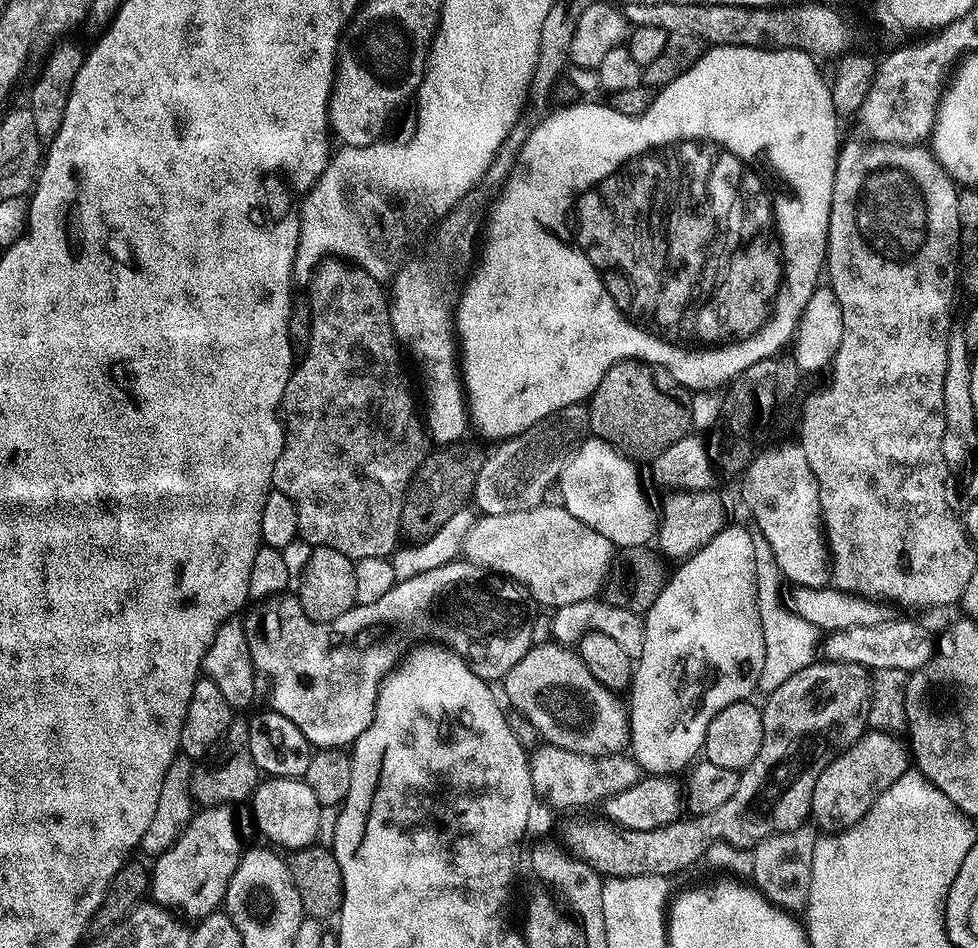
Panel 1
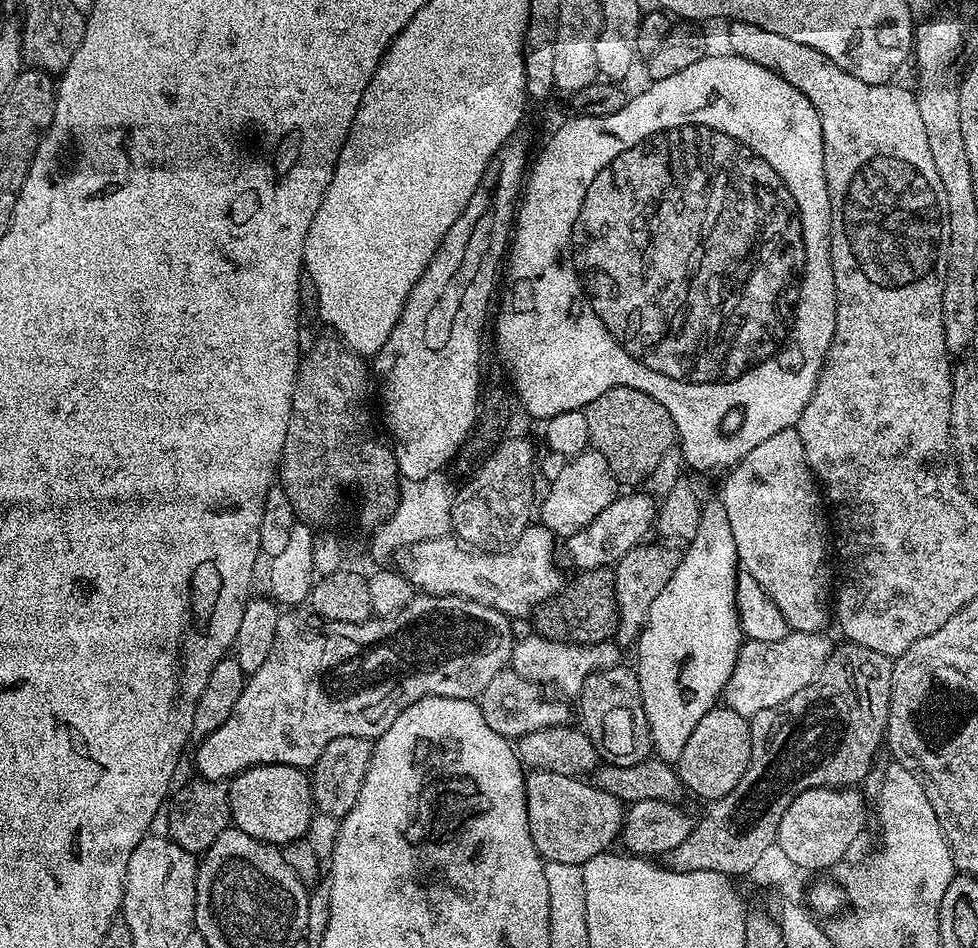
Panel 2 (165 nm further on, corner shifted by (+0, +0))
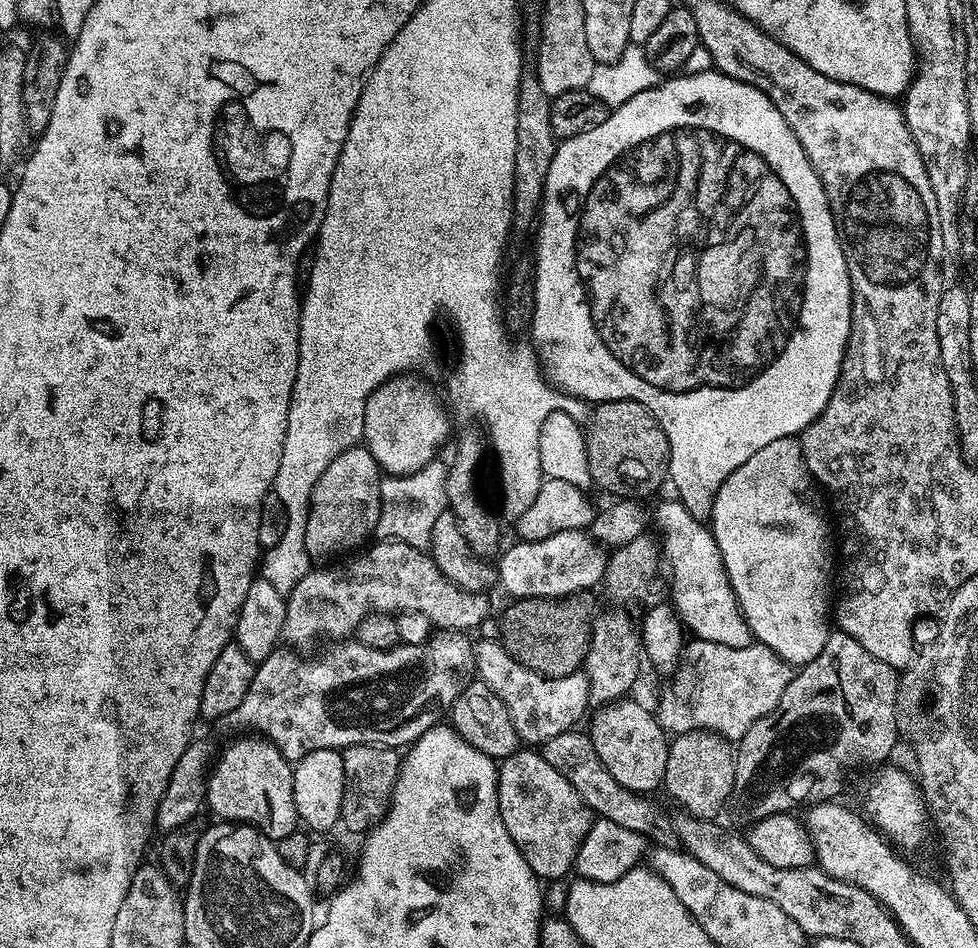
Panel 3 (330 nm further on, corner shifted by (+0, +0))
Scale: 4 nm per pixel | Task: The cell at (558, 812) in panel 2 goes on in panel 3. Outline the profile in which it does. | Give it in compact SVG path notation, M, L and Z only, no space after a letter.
M536 750L524 751L528 752L512 752L498 764L496 790L502 826L506 826L514 846L518 846L537 878L544 882L563 881L564 875L573 871L578 846L582 846L582 838L590 830L594 813L544 755Z

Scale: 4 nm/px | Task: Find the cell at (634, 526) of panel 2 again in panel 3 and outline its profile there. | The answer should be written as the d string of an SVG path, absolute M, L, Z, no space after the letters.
M582 530L578 531L559 531L558 534L551 535L550 538L544 538L540 540L530 541L517 541L516 544L512 545L508 550L507 548L499 555L496 569L497 579L500 586L504 586L505 590L510 594L509 597L513 599L562 599L565 596L579 595L587 592L586 590L596 587L603 581L605 566L607 564L607 557L602 554L594 554L592 548L593 545L590 543L589 535Z

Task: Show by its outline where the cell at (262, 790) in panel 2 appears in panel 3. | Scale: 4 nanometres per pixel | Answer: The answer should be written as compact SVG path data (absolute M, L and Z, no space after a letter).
M260 734L248 735L252 736L244 736L226 745L224 753L217 760L215 757L206 776L206 804L221 821L251 824L275 842L298 828L293 765L271 740Z

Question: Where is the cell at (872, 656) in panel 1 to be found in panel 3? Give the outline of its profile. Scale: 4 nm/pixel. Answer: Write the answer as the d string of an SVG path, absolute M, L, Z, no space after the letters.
M695 638L685 643L678 663L675 665L676 673L672 681L660 692L660 701L654 707L654 715L660 725L669 734L681 732L703 732L715 734L729 742L739 742L774 706L778 706L778 698L782 698L782 690L790 686L794 675L793 665L785 663L780 656L774 655L765 644L753 642L745 648L722 646L718 642L706 642Z

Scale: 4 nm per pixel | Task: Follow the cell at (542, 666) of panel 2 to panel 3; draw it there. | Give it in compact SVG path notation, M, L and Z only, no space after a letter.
M477 639L472 644L472 659L475 675L488 689L498 696L506 706L510 722L517 737L528 746L542 746L550 738L575 729L576 724L590 708L588 678L583 671L570 674L566 678L549 680L539 676L534 670L522 666L516 658L505 650L500 642L486 642Z

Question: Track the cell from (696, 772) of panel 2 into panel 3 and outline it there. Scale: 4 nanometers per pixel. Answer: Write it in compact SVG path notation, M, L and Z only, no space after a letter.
M681 732L669 743L668 757L666 758L666 774L662 785L663 791L668 791L683 811L690 816L697 816L700 820L716 820L723 810L728 796L733 795L736 786L736 757L734 748L729 741L715 735L703 732Z

